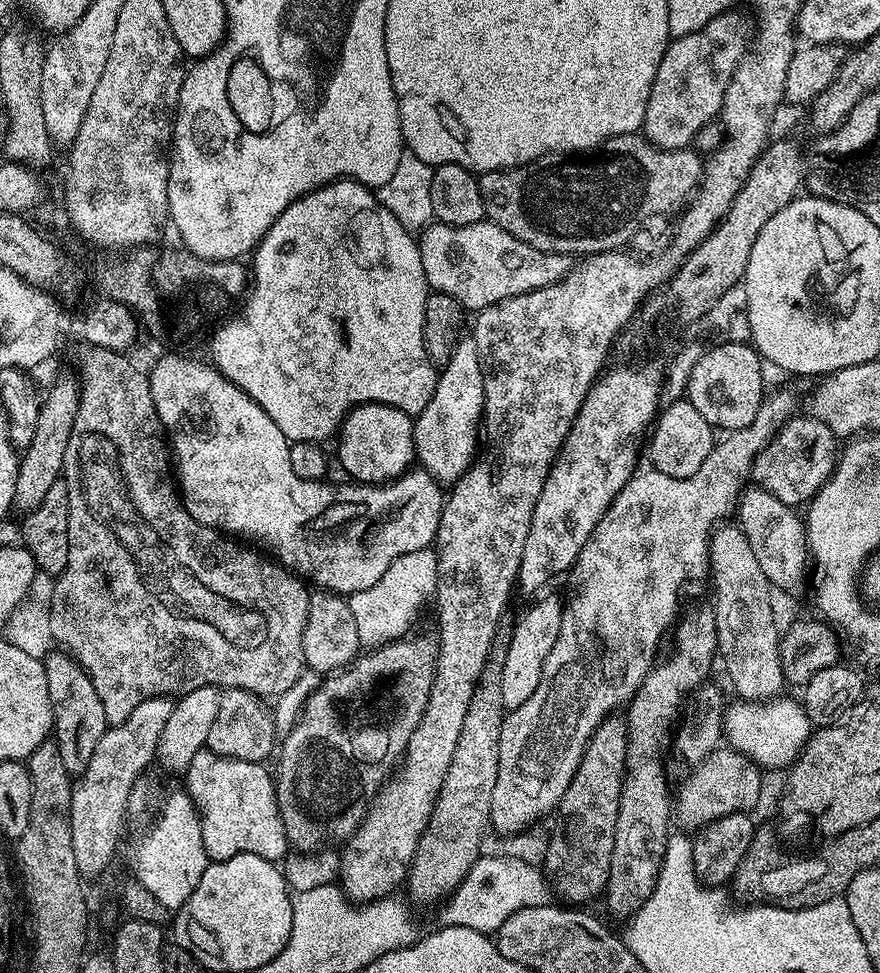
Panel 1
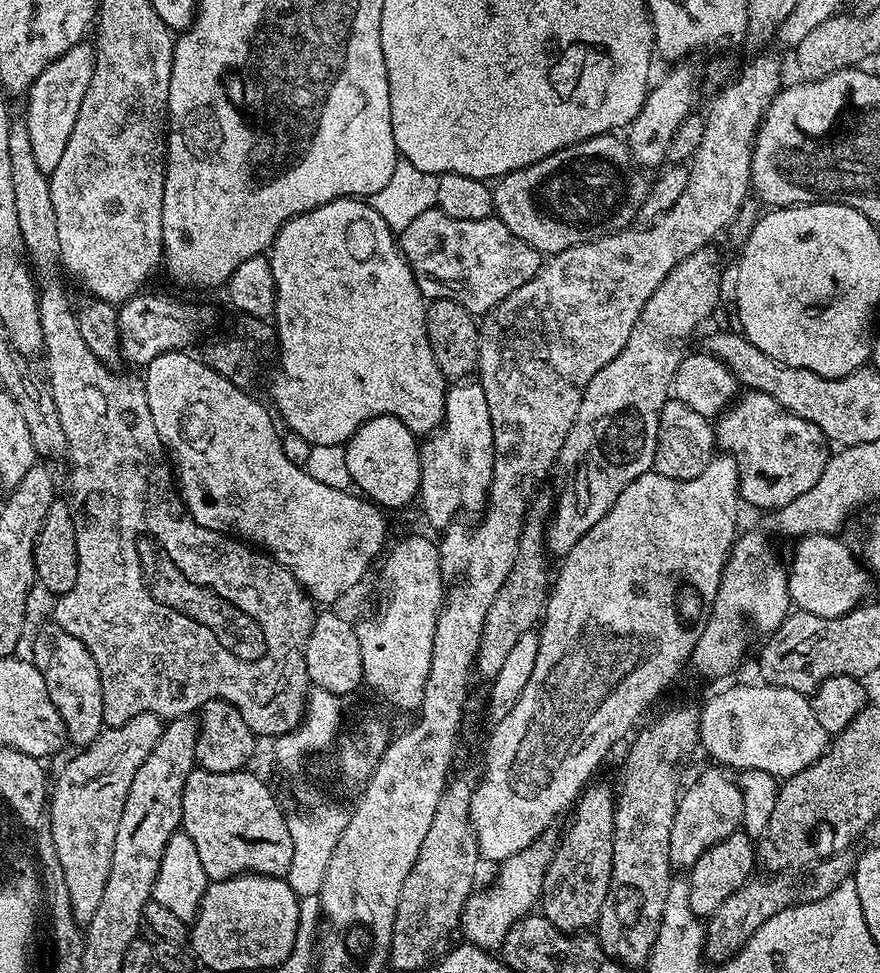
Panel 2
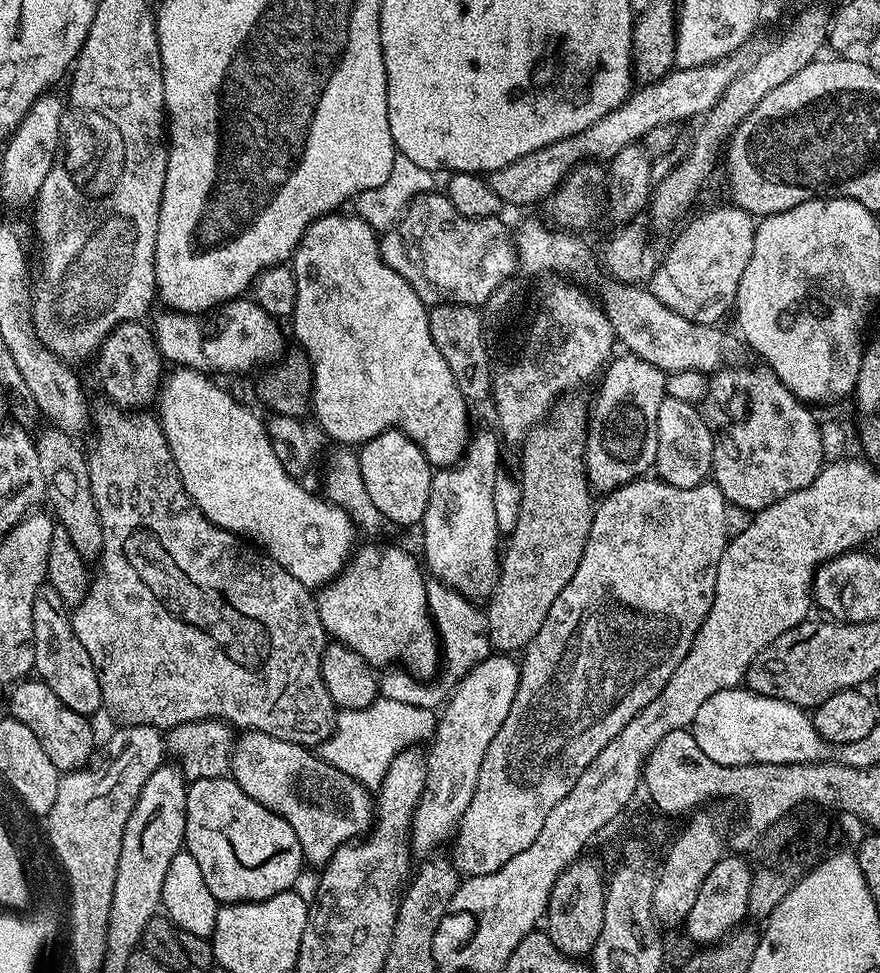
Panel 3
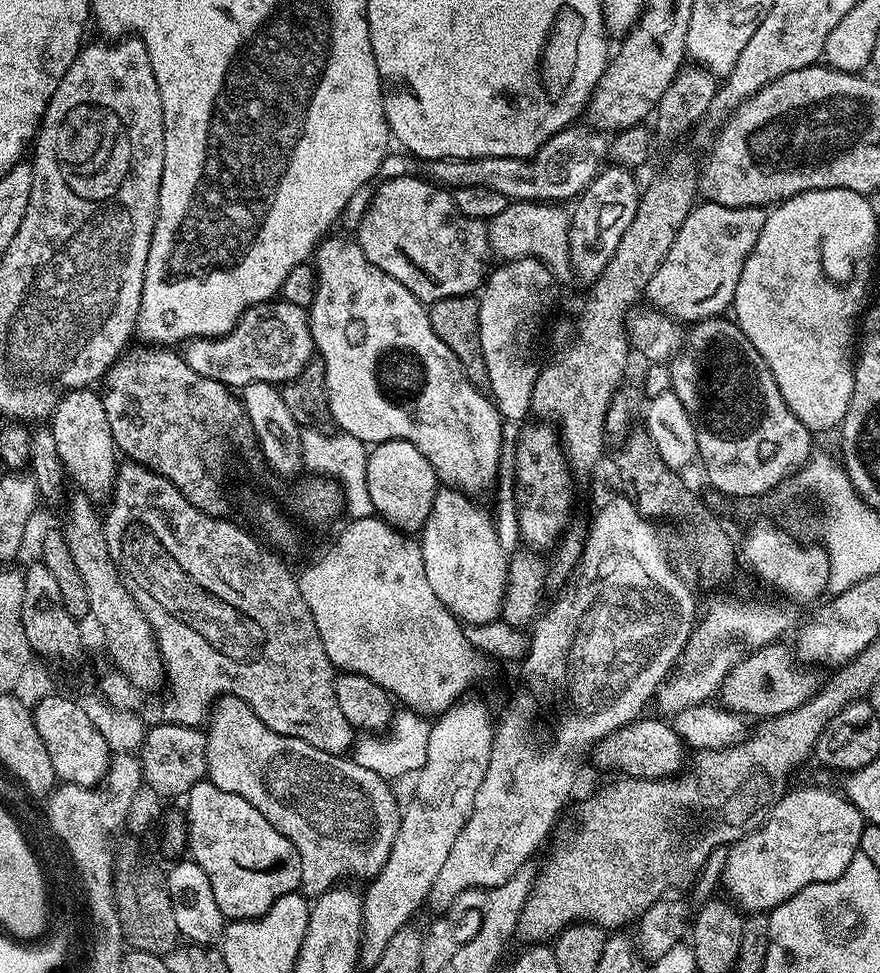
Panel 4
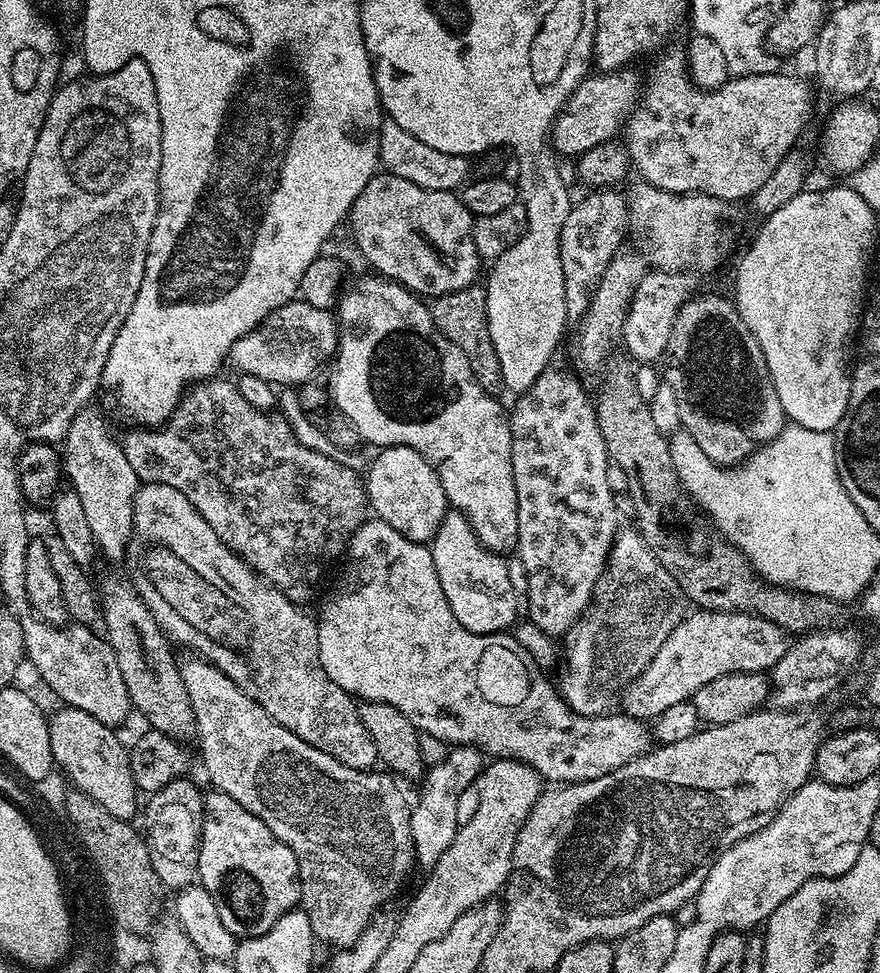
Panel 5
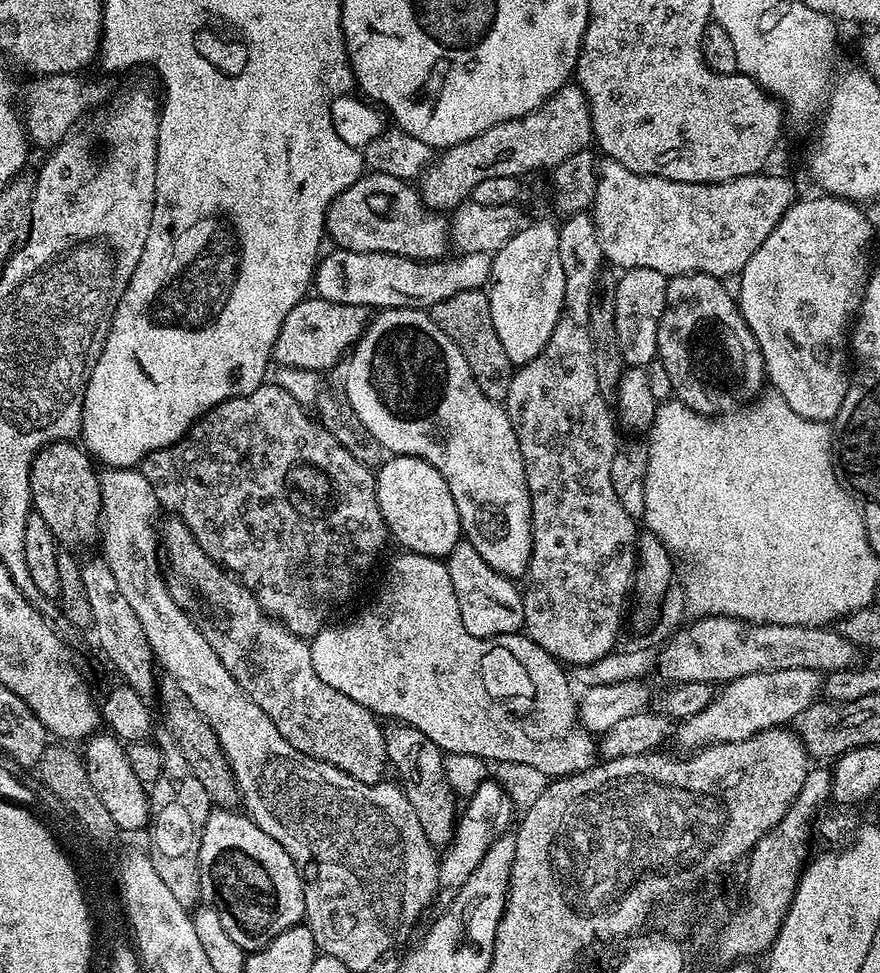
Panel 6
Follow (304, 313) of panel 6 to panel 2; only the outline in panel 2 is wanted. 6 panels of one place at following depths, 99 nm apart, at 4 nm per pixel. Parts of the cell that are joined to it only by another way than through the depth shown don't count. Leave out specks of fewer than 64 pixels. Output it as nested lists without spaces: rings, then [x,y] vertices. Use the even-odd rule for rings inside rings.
[[[147,292],[131,296],[118,308],[120,354],[125,361],[146,366],[158,358],[158,354],[191,349],[191,344],[199,345],[205,339],[203,336],[216,324],[215,310],[204,304],[183,304],[172,296]]]

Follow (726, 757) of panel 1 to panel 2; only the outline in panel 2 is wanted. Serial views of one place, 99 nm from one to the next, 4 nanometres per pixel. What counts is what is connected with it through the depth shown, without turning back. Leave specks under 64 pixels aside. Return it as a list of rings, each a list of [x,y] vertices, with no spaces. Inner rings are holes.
[[[711,766],[688,789],[679,793],[676,813],[670,826],[670,862],[677,868],[691,870],[694,862],[722,838],[741,831],[744,823],[744,803],[739,783],[727,776],[723,767]]]

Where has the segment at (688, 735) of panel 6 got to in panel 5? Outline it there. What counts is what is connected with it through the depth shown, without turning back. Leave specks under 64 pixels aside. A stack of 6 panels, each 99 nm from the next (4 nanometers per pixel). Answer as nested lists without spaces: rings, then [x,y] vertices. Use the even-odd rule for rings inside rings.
[[[852,626],[842,628],[826,628],[822,632],[806,632],[795,637],[795,640],[789,645],[786,654],[782,654],[782,658],[778,658],[778,662],[772,667],[770,673],[770,700],[777,709],[783,710],[786,708],[806,708],[809,706],[819,705],[819,700],[824,700],[844,679],[848,676],[848,671],[855,666],[860,660],[860,636],[852,629]]]

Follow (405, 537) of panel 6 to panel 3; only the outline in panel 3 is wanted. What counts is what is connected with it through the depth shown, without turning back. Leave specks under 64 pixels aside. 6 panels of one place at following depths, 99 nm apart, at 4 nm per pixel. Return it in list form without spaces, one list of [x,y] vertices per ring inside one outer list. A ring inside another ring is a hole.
[[[393,430],[359,445],[358,455],[362,481],[378,510],[399,526],[419,525],[426,514],[426,502],[430,502],[430,482],[434,471],[423,450],[405,432]]]

